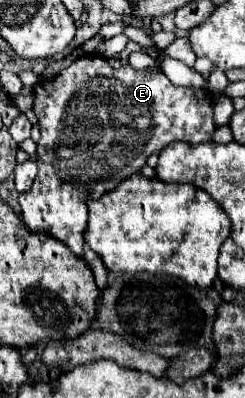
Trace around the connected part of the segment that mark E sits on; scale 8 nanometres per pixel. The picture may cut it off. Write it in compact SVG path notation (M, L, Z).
M86 54L80 56L74 64L70 64L68 68L64 68L54 80L44 82L44 84L36 84L34 86L34 112L38 116L40 122L40 132L42 138L38 140L38 156L36 156L36 164L38 164L38 176L32 184L32 188L28 192L20 194L20 208L22 208L22 220L28 226L28 230L32 232L46 232L54 238L58 238L60 242L64 242L76 256L84 256L84 230L86 230L86 202L90 198L100 198L104 192L112 190L120 180L128 178L130 174L138 172L140 166L146 164L146 158L150 154L158 154L166 144L170 142L188 142L188 144L202 144L202 142L212 142L212 136L216 132L216 122L214 122L214 112L212 112L212 94L208 90L196 90L196 88L180 88L174 86L168 76L162 70L134 70L130 64L124 64L120 68L112 68L108 64L106 58L102 58L100 54Z

